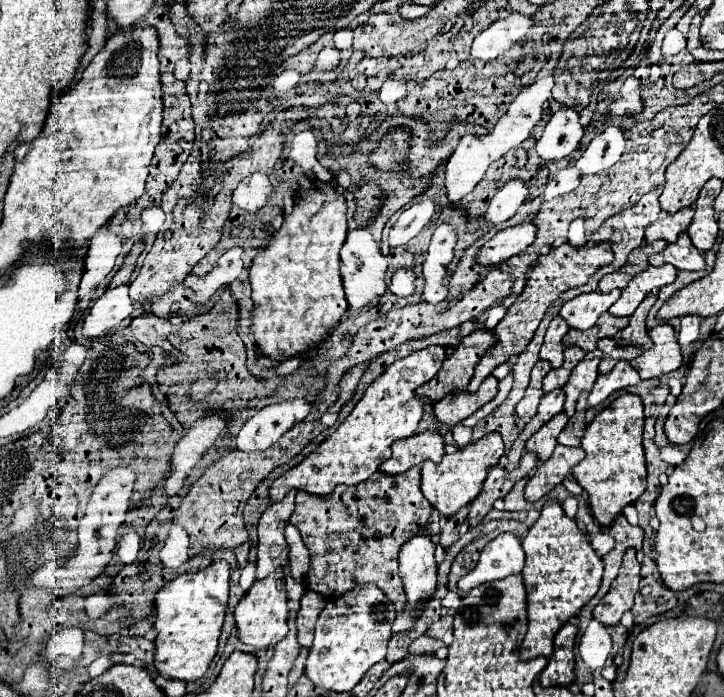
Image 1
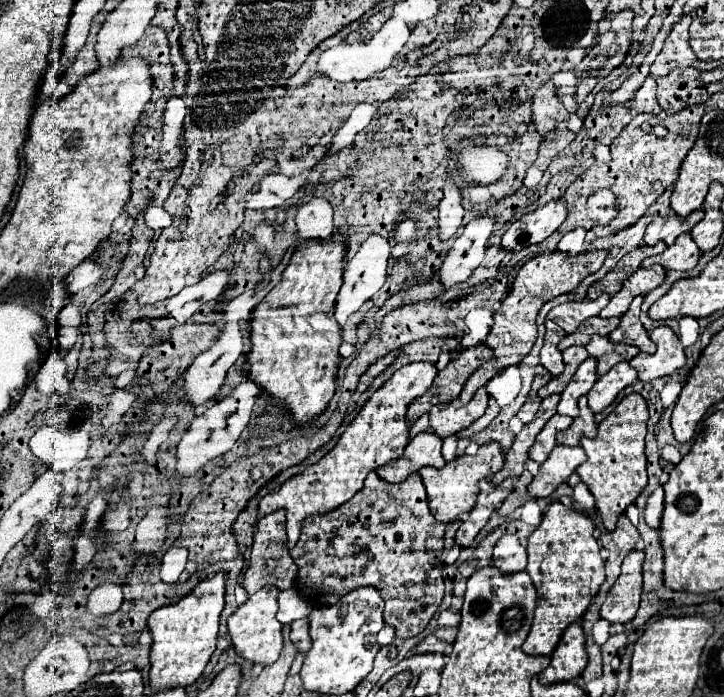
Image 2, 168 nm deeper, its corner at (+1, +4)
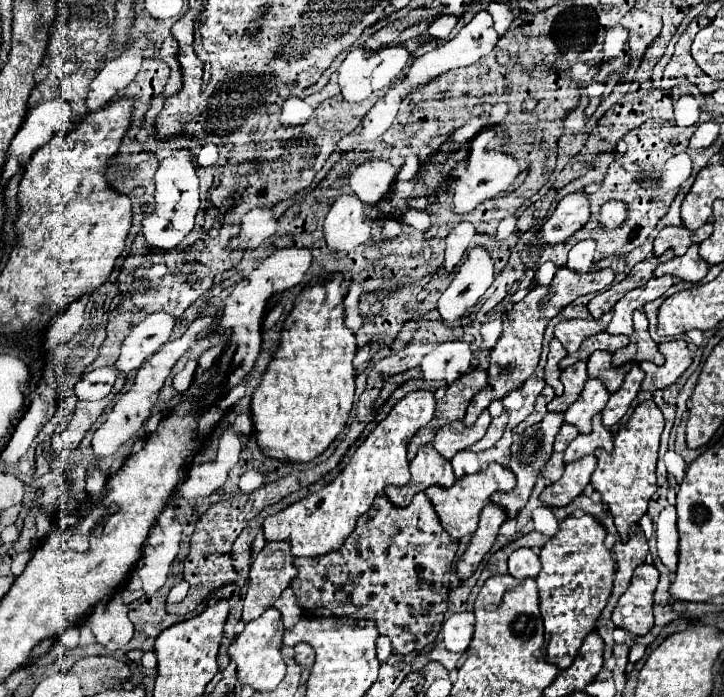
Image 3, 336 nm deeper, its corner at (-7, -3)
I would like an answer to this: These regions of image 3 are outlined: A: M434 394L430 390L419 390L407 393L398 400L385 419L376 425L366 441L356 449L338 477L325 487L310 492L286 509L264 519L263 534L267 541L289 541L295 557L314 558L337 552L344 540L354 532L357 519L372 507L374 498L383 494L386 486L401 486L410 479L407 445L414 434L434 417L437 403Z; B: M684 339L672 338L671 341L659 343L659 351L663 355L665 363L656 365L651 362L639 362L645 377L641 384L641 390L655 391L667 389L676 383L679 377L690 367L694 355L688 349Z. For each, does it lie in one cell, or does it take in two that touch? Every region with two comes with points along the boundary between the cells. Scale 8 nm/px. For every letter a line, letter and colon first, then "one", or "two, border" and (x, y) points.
A: one
B: one

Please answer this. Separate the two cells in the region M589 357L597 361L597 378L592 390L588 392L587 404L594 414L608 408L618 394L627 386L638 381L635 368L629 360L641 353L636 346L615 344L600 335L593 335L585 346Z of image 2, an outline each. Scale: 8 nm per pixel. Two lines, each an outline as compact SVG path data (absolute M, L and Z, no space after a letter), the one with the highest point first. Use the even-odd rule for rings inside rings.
M593 335L588 345L585 346L589 357L597 361L597 375L601 377L619 362L629 361L641 353L636 346L626 344L615 344L600 335Z
M629 361L619 362L617 366L597 378L587 395L588 407L594 414L602 412L616 400L624 388L637 381L636 369L630 366Z

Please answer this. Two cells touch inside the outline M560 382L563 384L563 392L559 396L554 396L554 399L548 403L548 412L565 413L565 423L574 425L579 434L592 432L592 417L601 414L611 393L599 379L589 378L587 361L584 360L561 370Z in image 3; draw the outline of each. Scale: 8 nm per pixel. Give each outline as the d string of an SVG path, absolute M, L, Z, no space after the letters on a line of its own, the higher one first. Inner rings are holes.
M584 360L561 370L560 382L563 384L563 392L559 396L554 396L554 399L548 403L548 412L565 413L568 407L578 399L588 378L587 361Z
M588 378L578 399L565 412L565 423L574 425L579 434L592 432L592 417L601 414L610 395L599 379Z

